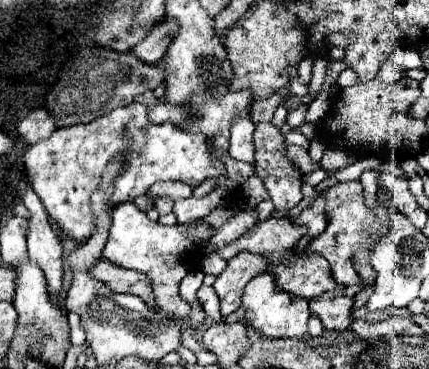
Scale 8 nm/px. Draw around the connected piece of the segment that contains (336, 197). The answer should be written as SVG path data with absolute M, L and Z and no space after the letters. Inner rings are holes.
M347 181L347 183L335 183L333 187L329 187L325 191L325 199L327 199L327 209L331 209L331 225L327 225L327 231L319 237L315 237L315 241L311 241L309 251L321 253L329 263L331 263L331 271L337 283L341 285L361 285L363 279L359 277L359 273L353 267L353 257L357 251L363 251L369 247L371 237L369 229L381 229L383 227L383 217L379 217L377 213L391 213L391 201L383 201L379 199L379 195L375 195L375 209L369 209L365 205L363 199L363 187L359 181Z

